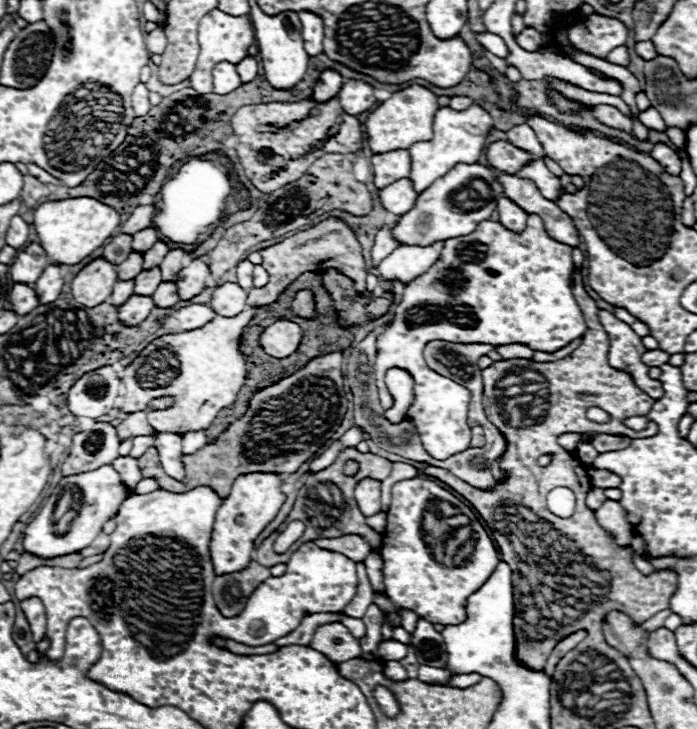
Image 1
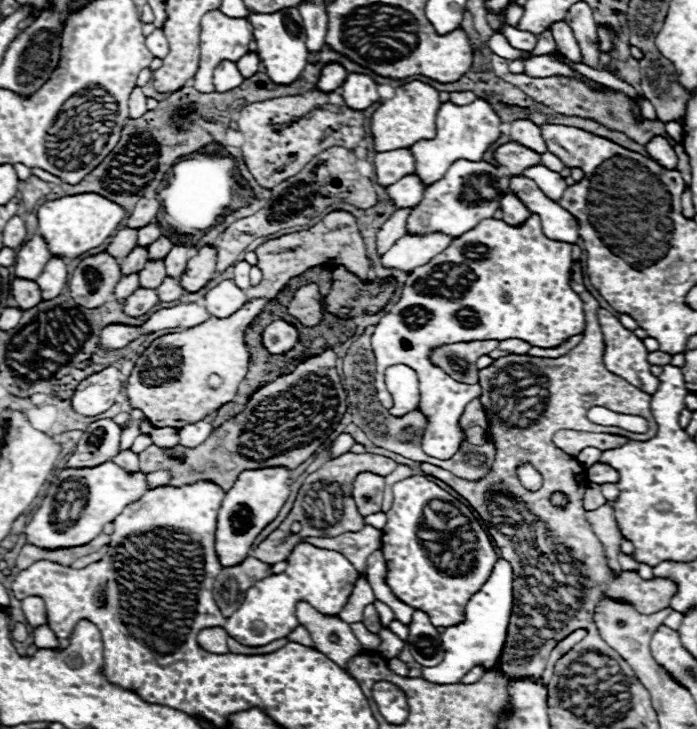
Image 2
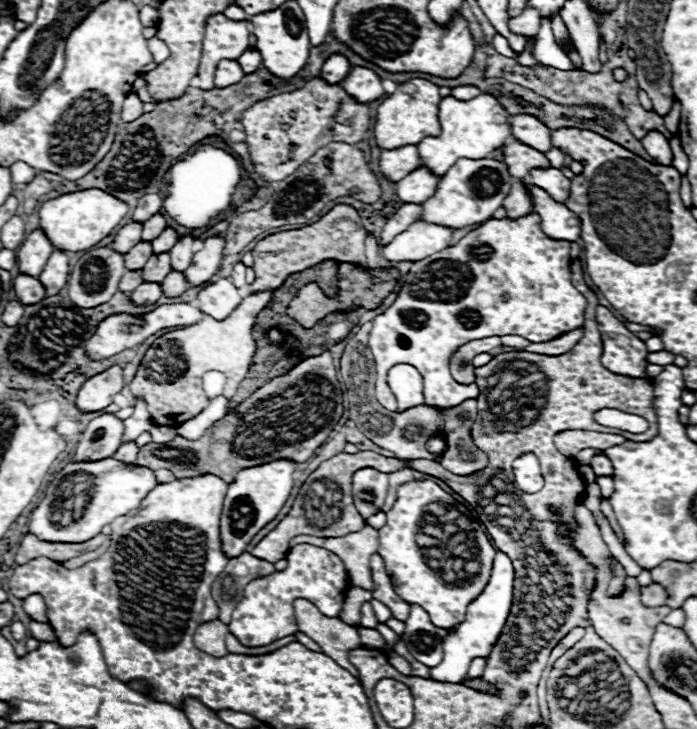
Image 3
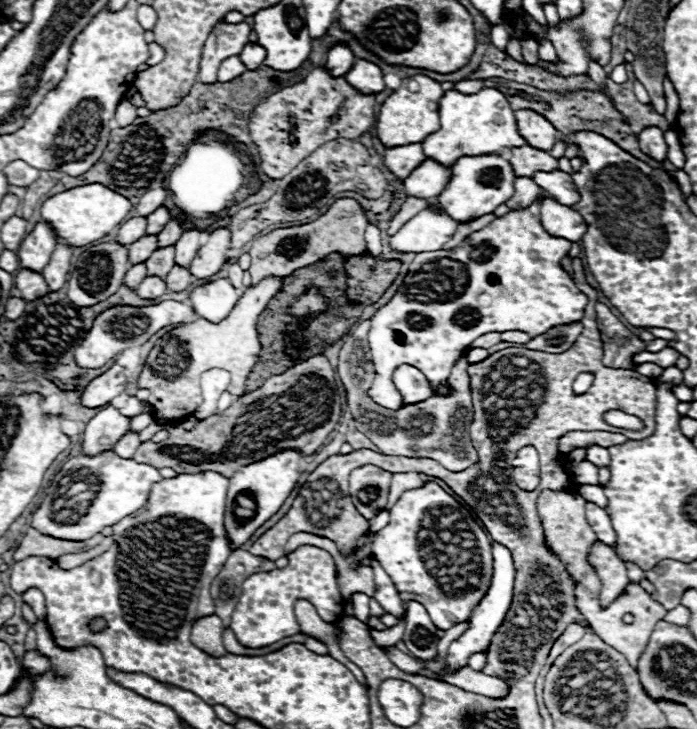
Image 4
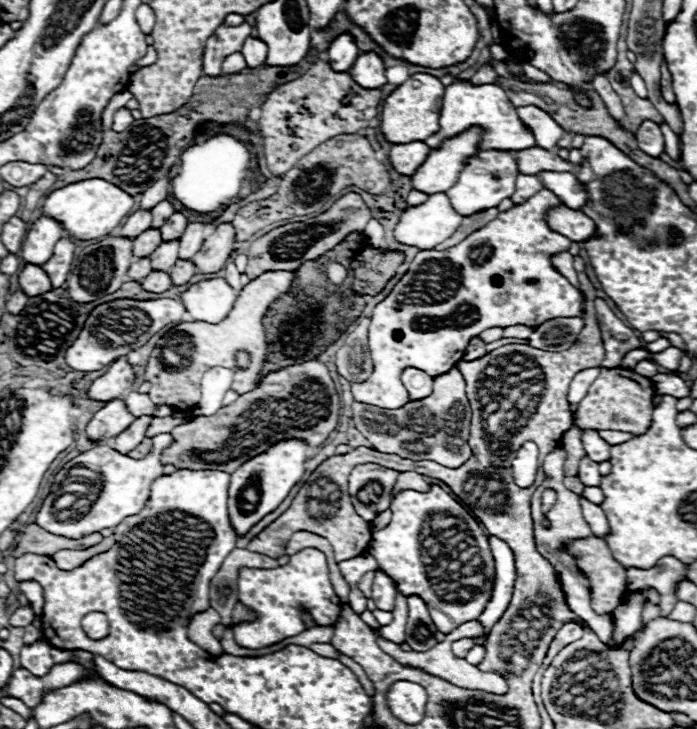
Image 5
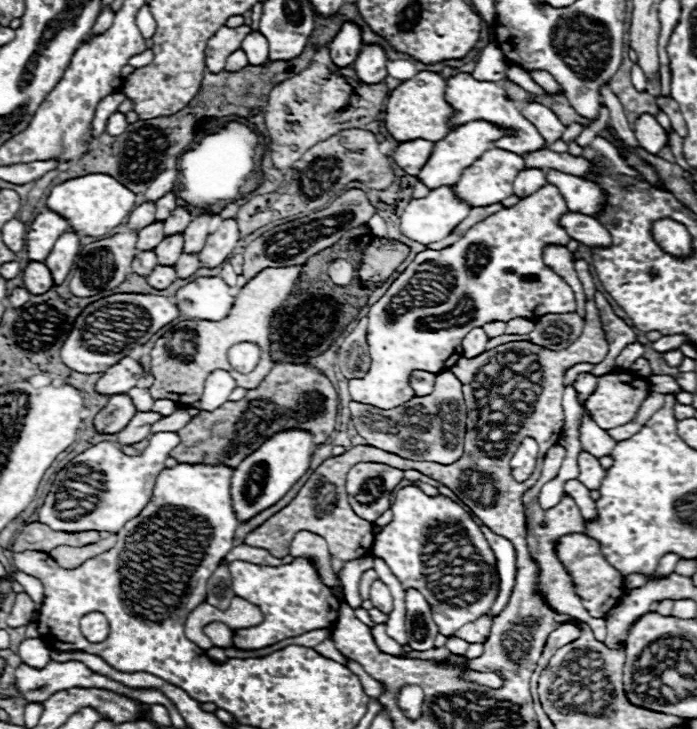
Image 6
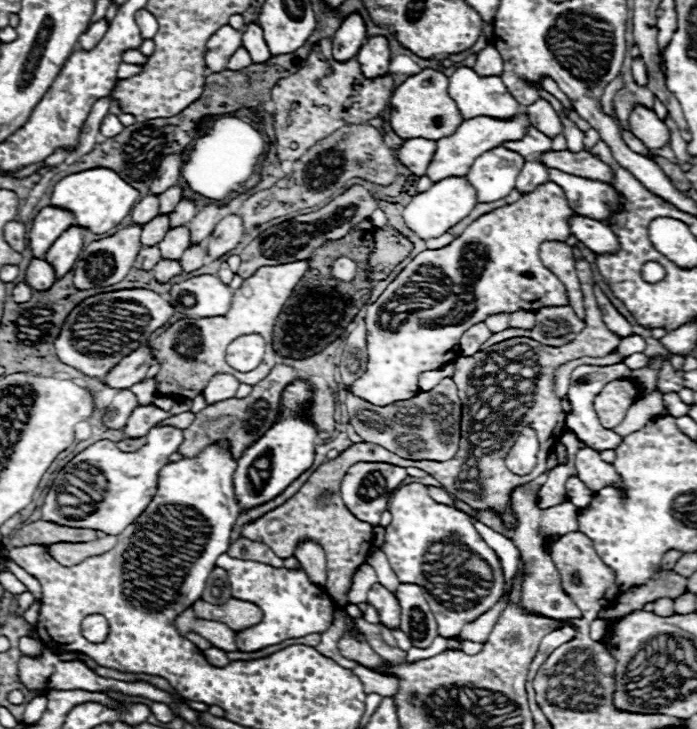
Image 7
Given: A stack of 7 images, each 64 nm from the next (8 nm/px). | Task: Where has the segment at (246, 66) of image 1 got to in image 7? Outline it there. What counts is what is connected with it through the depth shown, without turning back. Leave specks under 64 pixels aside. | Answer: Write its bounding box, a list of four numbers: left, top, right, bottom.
[244,24,272,64]

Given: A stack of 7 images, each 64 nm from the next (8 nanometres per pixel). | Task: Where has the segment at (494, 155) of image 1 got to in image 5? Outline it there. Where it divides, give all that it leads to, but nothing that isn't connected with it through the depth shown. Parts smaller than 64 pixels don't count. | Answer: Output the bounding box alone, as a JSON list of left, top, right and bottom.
[514,148,580,174]

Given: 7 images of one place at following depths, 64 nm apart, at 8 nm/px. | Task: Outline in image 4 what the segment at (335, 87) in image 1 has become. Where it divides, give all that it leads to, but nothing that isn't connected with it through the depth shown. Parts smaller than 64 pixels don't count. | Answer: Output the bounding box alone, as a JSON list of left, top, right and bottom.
[324,42,354,76]

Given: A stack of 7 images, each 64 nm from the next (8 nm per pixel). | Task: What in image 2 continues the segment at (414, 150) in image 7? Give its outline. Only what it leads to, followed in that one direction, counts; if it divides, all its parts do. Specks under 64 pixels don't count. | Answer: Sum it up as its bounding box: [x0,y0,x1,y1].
[374,148,414,186]

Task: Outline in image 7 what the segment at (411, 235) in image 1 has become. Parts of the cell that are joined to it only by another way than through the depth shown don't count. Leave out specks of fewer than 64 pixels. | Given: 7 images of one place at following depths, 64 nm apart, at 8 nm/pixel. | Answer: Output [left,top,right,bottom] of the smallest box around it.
[466,146,524,202]

